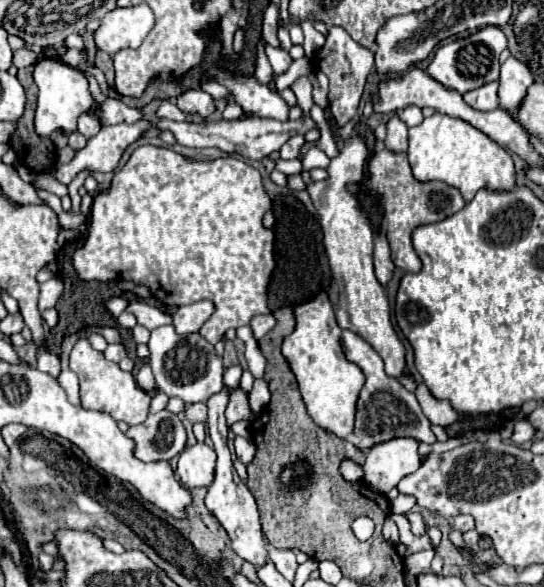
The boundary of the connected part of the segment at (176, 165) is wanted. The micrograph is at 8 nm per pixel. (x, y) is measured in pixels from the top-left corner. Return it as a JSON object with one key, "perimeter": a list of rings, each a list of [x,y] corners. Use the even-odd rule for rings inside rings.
{"perimeter":[[[153,145],[139,146],[129,162],[115,174],[111,188],[107,192],[101,192],[99,196],[95,196],[93,200],[93,208],[91,208],[91,216],[89,216],[89,230],[87,230],[87,238],[83,242],[81,248],[75,250],[73,254],[73,264],[77,274],[91,282],[91,280],[99,280],[99,282],[109,282],[109,280],[133,280],[137,284],[145,284],[149,286],[149,290],[163,302],[163,304],[177,304],[177,306],[185,306],[191,302],[199,302],[199,300],[213,300],[215,302],[215,314],[203,324],[201,328],[201,336],[205,340],[209,340],[211,344],[215,344],[217,340],[221,340],[225,336],[225,332],[229,328],[239,328],[249,324],[249,320],[257,314],[267,314],[269,306],[267,306],[267,284],[269,284],[269,276],[273,272],[275,260],[273,260],[273,232],[263,228],[263,214],[271,208],[271,198],[267,196],[263,184],[261,184],[261,174],[245,164],[243,160],[237,160],[233,156],[229,158],[219,158],[219,160],[211,160],[211,162],[187,162],[183,156],[179,156],[173,150],[167,150]]]}

